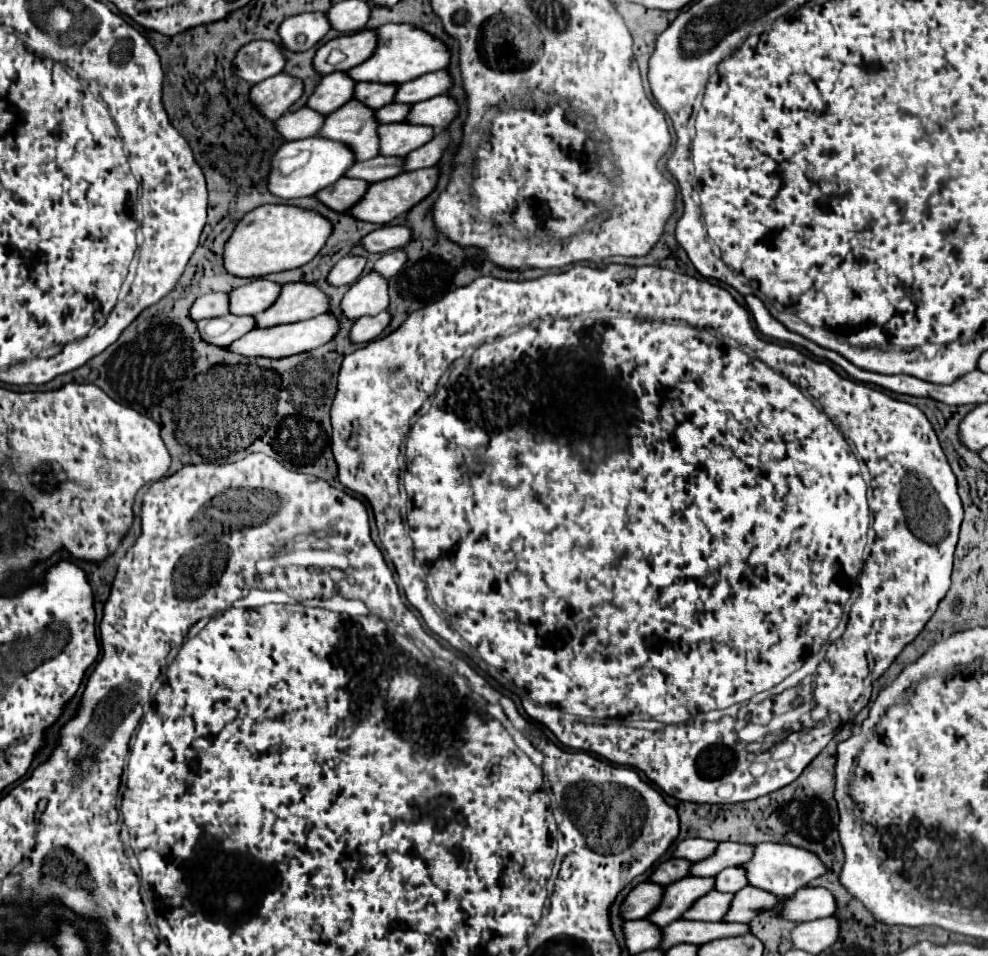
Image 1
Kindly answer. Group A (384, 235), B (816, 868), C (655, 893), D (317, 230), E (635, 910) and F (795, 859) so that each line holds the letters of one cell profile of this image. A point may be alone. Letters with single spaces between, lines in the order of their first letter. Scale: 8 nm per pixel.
A
B F
C E
D

